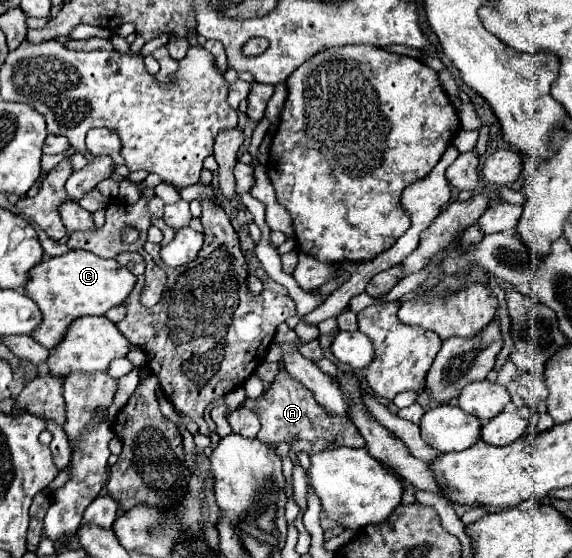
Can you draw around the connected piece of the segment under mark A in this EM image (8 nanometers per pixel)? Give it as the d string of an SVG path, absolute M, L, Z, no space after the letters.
M280 364L280 370L270 384L270 388L260 396L260 398L246 398L242 408L250 408L258 418L260 418L260 432L258 438L268 442L268 444L280 444L288 442L292 452L306 452L306 454L316 454L322 452L324 448L340 448L340 446L350 446L350 448L364 448L364 438L360 436L358 428L354 428L350 418L336 418L324 412L304 384L298 380L292 380L288 372L284 372L284 364Z

